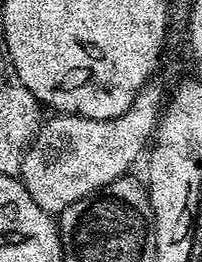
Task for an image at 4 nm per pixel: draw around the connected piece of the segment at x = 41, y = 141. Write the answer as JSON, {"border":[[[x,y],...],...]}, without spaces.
{"border":[[[150,78],[137,92],[132,107],[114,120],[50,115],[50,120],[48,117],[40,125],[32,143],[25,149],[19,171],[22,186],[43,210],[59,214],[69,204],[106,188],[130,171],[129,167],[136,162],[141,147],[143,152],[154,139],[162,110],[161,84],[157,78]]]}

